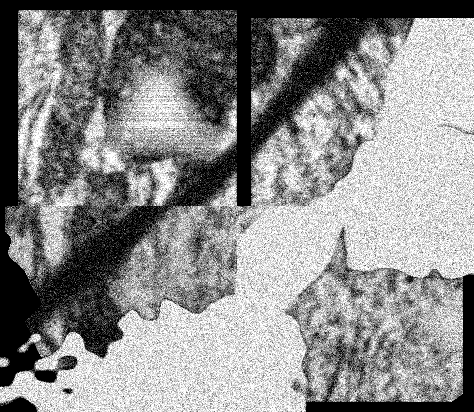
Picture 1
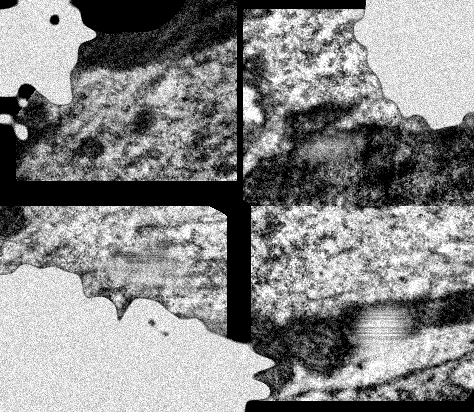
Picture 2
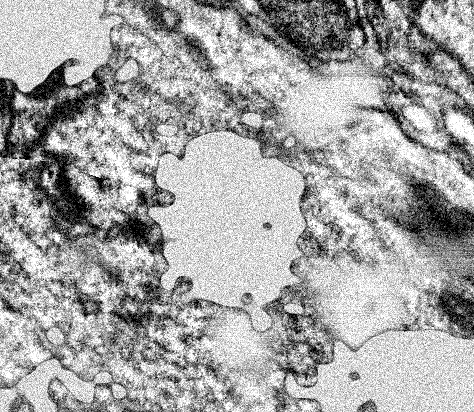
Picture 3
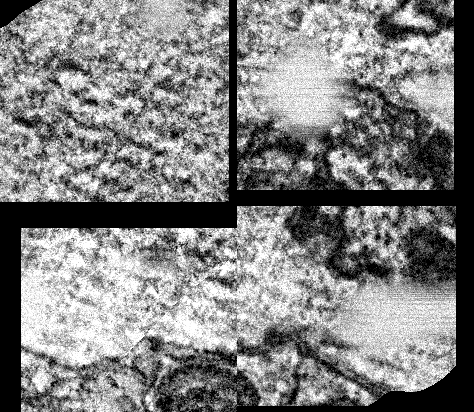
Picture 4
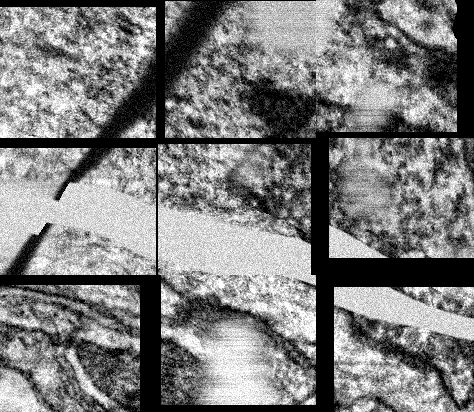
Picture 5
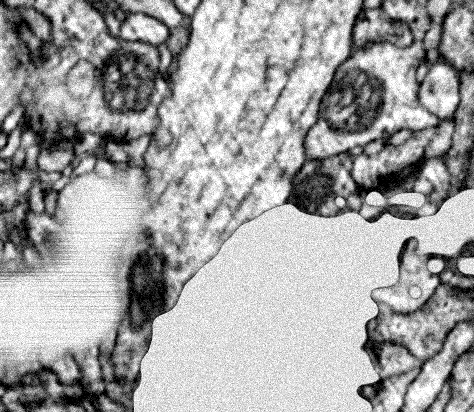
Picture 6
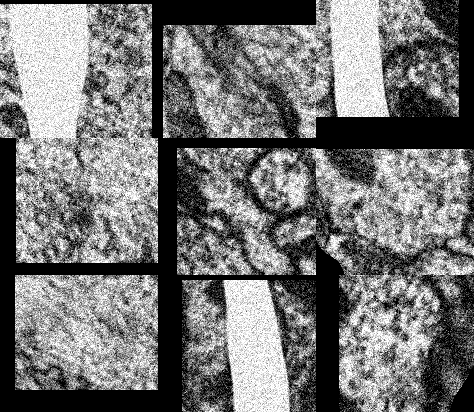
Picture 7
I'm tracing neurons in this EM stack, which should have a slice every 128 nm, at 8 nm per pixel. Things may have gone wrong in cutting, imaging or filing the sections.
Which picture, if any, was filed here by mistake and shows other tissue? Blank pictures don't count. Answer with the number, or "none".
6

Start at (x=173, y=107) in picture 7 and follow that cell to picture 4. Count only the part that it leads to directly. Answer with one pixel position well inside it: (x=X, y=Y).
(x=223, y=410)

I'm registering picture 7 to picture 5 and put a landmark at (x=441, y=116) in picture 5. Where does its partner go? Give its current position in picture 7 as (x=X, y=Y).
(x=461, y=332)

